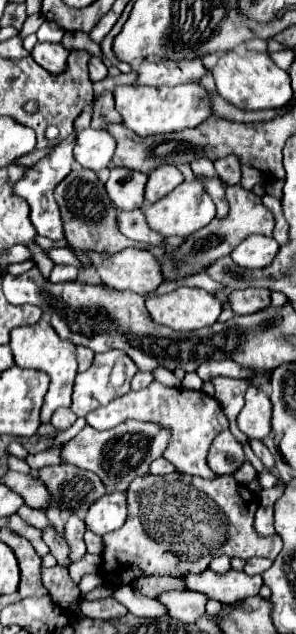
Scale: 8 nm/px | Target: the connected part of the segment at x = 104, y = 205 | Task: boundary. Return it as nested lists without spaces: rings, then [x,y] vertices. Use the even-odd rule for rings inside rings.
[[[74,169],[54,191],[56,203],[62,213],[62,223],[64,223],[64,237],[70,247],[70,251],[78,257],[82,269],[88,269],[92,265],[92,259],[86,255],[88,251],[100,253],[104,259],[110,255],[116,255],[118,251],[124,251],[128,247],[132,249],[150,249],[144,243],[138,243],[134,239],[128,239],[118,231],[116,223],[116,207],[110,203],[110,197],[106,195],[104,183],[96,177],[94,171],[90,169]]]

